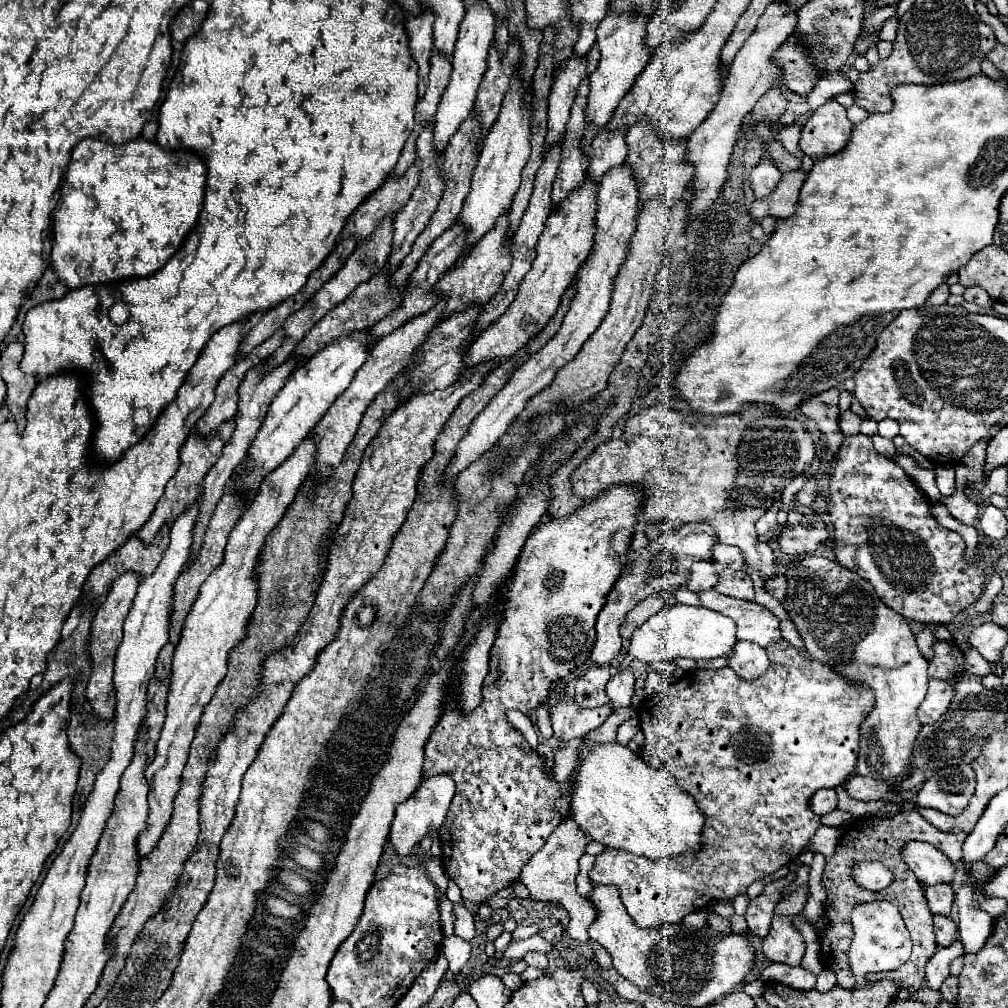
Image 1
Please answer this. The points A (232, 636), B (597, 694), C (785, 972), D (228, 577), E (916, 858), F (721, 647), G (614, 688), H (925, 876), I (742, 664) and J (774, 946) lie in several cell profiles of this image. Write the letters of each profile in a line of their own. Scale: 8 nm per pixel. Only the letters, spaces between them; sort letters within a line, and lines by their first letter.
A D
B
C
E H
F
G
I
J

